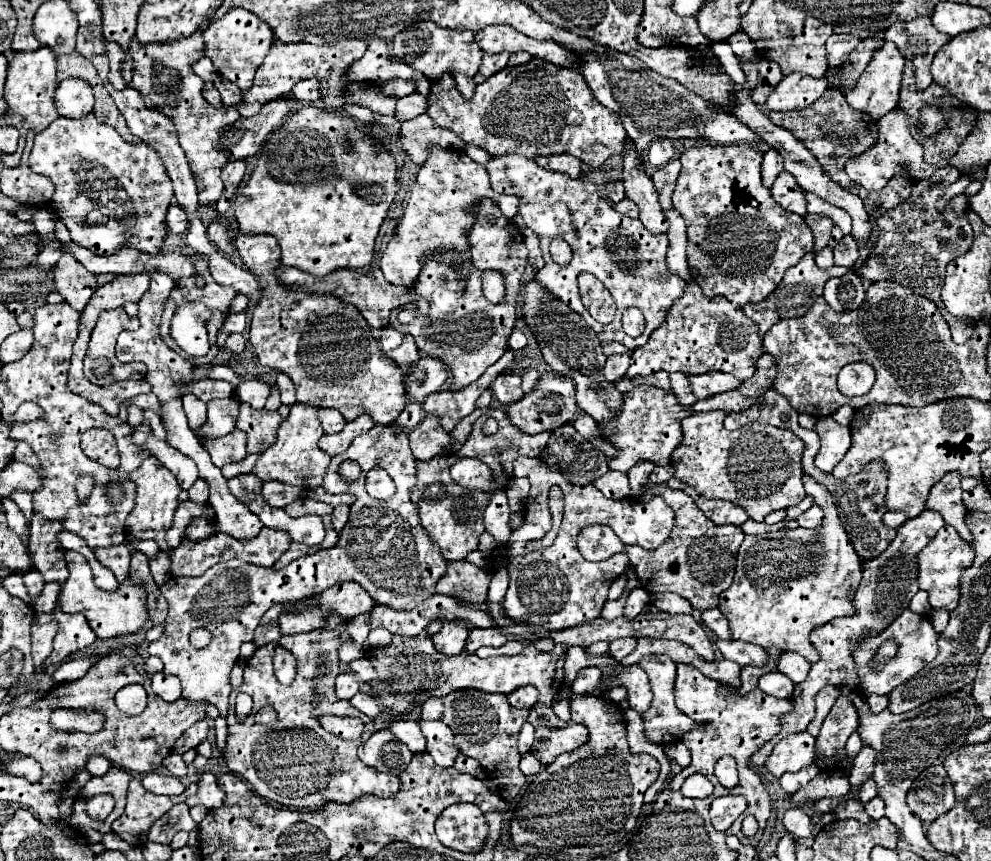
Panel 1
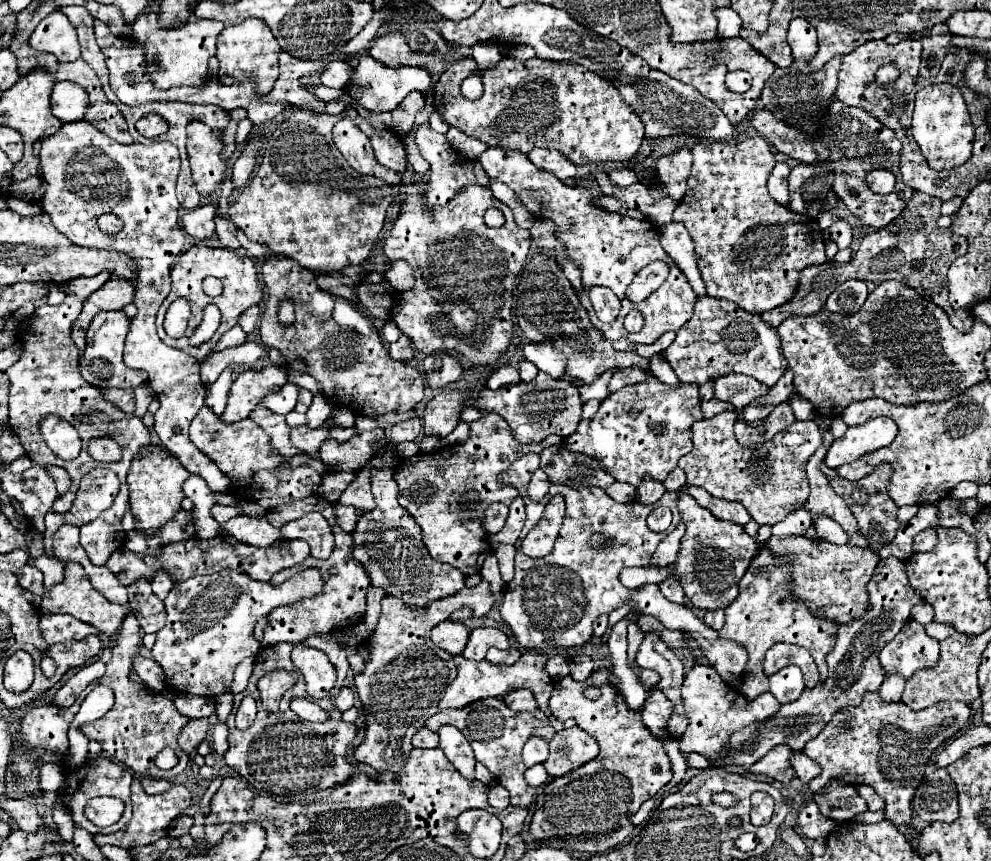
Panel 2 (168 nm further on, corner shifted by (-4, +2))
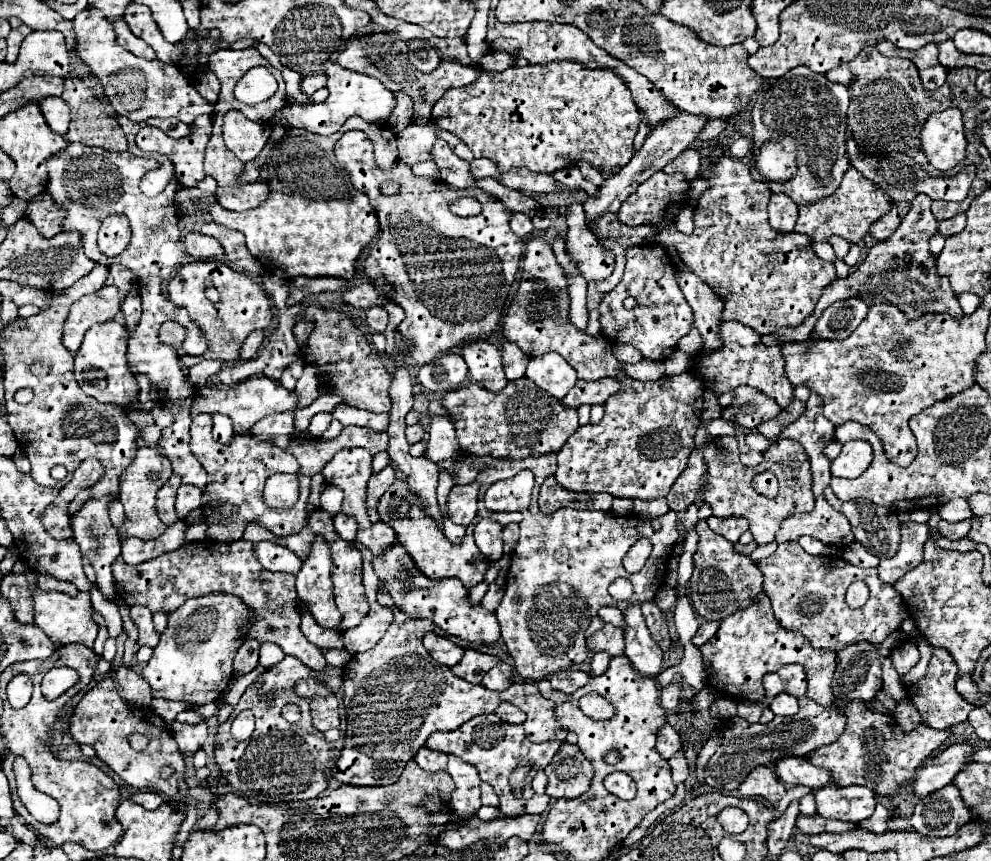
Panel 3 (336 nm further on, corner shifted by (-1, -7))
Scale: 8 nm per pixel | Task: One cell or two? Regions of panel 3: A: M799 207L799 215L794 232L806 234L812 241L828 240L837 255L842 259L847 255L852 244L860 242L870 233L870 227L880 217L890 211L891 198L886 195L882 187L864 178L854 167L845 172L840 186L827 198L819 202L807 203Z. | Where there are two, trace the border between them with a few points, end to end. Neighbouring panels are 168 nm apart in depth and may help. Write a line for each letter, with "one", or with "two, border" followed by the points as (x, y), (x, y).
A: two, border (826, 238), (832, 234), (840, 235), (850, 244)

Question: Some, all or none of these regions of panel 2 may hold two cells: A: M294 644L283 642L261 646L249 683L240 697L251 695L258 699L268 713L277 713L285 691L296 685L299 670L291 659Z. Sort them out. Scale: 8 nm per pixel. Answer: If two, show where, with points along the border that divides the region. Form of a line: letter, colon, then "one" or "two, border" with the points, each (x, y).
A: two, border (297, 673), (291, 670), (276, 669), (264, 674), (255, 684), (259, 699)

